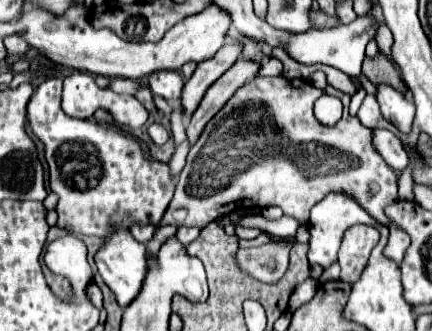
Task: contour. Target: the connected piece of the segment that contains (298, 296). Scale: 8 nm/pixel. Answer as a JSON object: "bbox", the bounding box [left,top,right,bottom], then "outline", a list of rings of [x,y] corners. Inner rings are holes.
{"bbox":[289,278,319,312],"outline":[[[307,278],[303,284],[299,284],[299,288],[295,288],[295,292],[289,298],[289,312],[295,312],[301,304],[311,300],[311,296],[315,296],[317,288],[319,288],[319,282],[313,278]]]}

